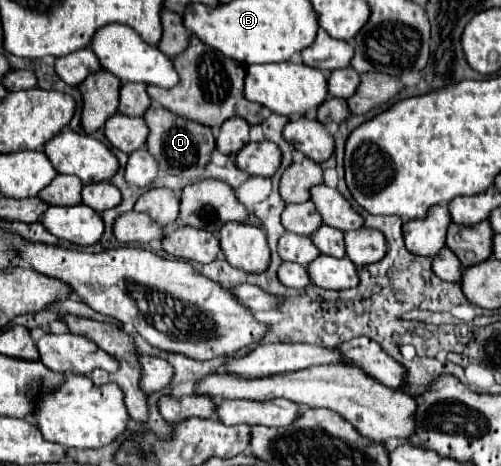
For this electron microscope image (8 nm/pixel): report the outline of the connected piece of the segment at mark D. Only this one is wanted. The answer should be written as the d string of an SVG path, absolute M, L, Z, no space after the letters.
M151 105L145 111L143 119L147 121L149 127L145 147L157 159L157 165L163 173L179 175L185 169L205 167L209 163L209 153L215 149L215 137L207 125L189 121L185 117L177 117L175 113L169 113L169 109L161 109L161 105Z

